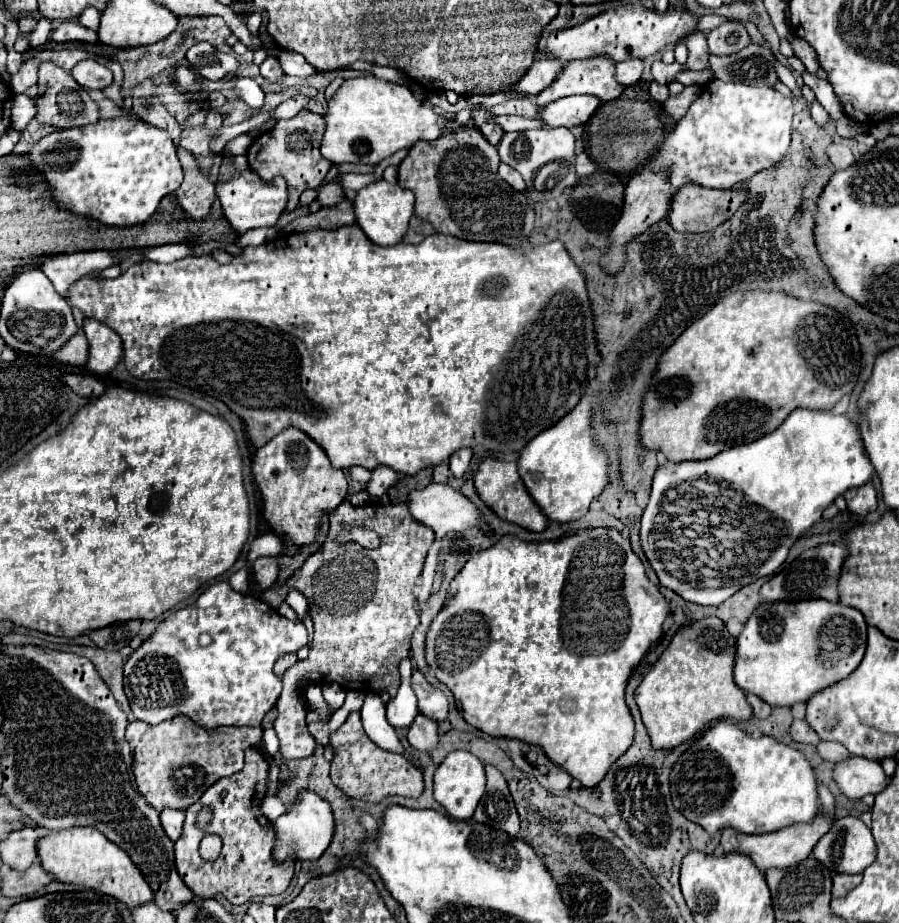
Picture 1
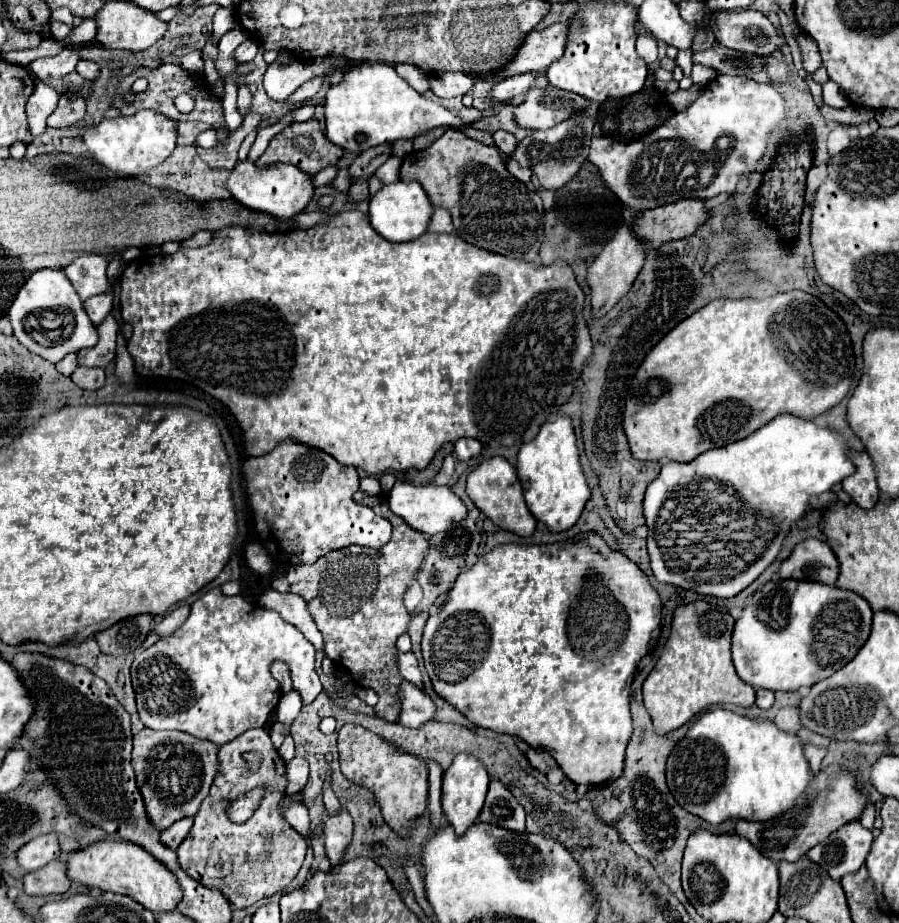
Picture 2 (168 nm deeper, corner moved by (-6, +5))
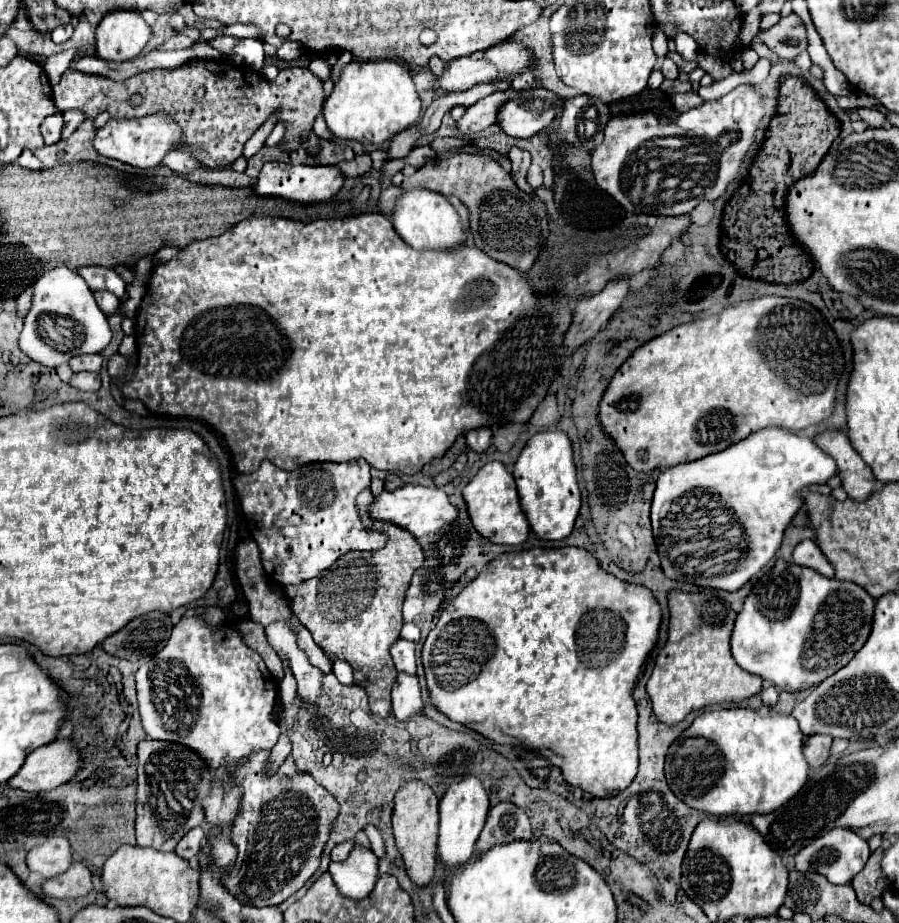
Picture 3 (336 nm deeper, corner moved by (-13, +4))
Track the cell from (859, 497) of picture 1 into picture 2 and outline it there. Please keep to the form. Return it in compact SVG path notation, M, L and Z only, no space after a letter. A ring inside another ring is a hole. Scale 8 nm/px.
M853 452L851 456L853 456L853 462L855 462L857 470L849 478L845 478L841 482L841 486L855 500L855 504L869 510L879 502L877 472L875 472L873 462L871 462L867 452Z

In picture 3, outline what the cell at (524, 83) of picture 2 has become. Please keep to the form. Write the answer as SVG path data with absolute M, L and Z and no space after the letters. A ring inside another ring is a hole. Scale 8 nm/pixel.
M496 91L488 97L484 97L482 101L474 103L472 107L466 109L466 113L456 121L456 129L462 133L484 131L486 127L490 127L496 121L498 109L502 107L504 101L506 101L506 93L502 93L502 91Z

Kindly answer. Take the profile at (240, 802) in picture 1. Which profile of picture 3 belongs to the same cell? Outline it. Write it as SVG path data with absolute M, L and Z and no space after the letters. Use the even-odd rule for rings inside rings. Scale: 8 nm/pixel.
M260 751L258 755L252 755L246 765L242 765L236 771L236 781L244 787L242 797L242 817L236 819L232 827L232 841L238 847L238 861L234 865L234 871L230 871L224 877L224 887L234 893L234 897L246 905L254 907L268 907L268 905L280 905L290 895L294 895L320 867L322 851L328 843L328 837L332 833L334 821L338 817L340 805L338 801L322 787L318 785L308 773L298 773L292 757L288 757L280 771L274 777L264 777L262 771L268 763L268 751Z

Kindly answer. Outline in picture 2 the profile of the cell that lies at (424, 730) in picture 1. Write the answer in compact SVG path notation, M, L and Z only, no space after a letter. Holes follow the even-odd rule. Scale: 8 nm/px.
M411 682L401 684L401 714L399 714L399 724L407 728L421 728L435 716L435 704L433 700L413 686Z

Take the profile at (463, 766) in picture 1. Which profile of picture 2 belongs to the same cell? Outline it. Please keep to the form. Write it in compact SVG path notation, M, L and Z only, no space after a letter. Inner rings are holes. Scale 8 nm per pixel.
M461 752L453 758L453 764L443 774L443 812L447 814L447 820L455 828L457 834L463 834L473 822L477 822L479 812L483 808L485 796L489 786L489 774L487 768L483 768L483 762L477 756L471 756L467 752Z

